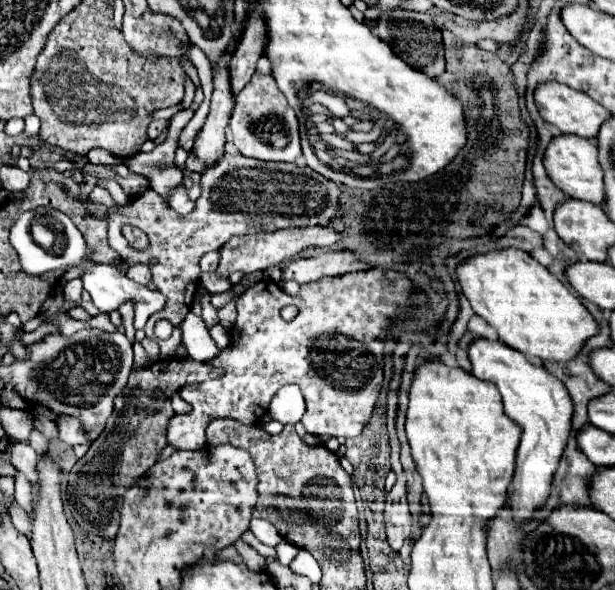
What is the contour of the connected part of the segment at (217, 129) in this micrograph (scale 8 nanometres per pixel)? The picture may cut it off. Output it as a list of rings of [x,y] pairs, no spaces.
[[[226,60],[214,68],[214,94],[210,104],[210,114],[202,126],[202,132],[198,134],[194,142],[194,152],[200,156],[200,160],[206,162],[206,166],[214,164],[222,154],[226,146],[226,126],[232,116],[234,98],[230,92],[230,78],[226,72]]]

